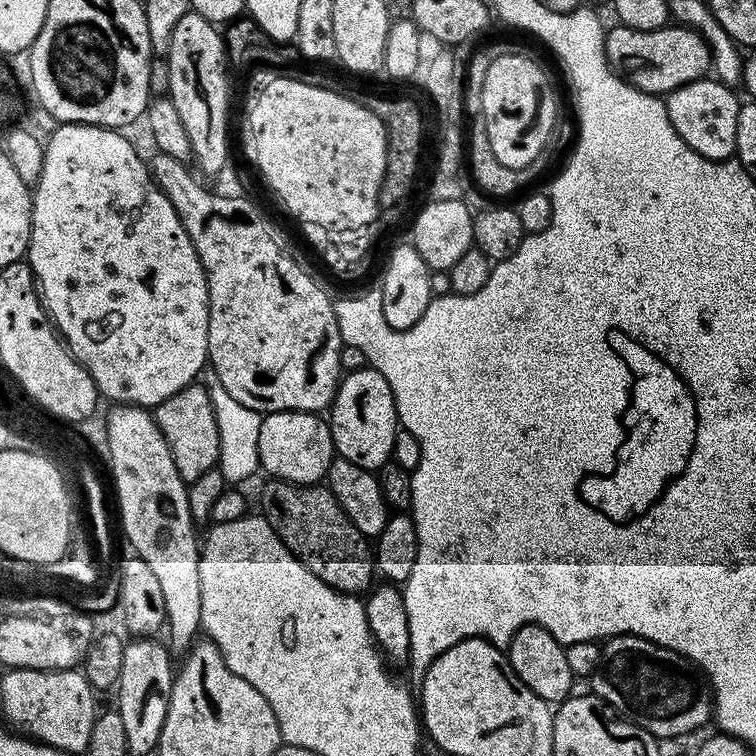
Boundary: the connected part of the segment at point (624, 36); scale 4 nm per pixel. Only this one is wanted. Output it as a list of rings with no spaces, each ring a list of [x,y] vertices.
[[[665,26],[658,30],[630,30],[609,27],[604,38],[604,53],[617,73],[644,92],[667,94],[695,80],[705,79],[713,67],[712,50],[694,28]]]

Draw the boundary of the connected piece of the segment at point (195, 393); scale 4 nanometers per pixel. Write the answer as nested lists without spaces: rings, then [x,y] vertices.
[[[200,382],[188,384],[177,394],[153,407],[153,420],[158,426],[174,458],[178,474],[186,484],[217,467],[220,459],[220,435],[207,387]]]

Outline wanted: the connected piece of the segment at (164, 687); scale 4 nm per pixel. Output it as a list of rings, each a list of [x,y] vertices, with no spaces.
[[[136,638],[127,641],[123,650],[122,673],[116,687],[118,704],[116,711],[122,716],[129,751],[135,755],[144,754],[147,744],[155,745],[161,734],[168,713],[168,698],[175,680],[174,664],[168,654],[169,649],[154,638]]]

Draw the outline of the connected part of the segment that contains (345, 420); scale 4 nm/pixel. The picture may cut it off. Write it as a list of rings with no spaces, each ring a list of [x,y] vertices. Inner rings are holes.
[[[367,366],[347,373],[336,389],[331,412],[332,446],[339,459],[369,470],[380,470],[384,463],[387,465],[391,461],[394,434],[398,431],[396,399],[390,390],[390,382],[386,382],[377,368]]]

